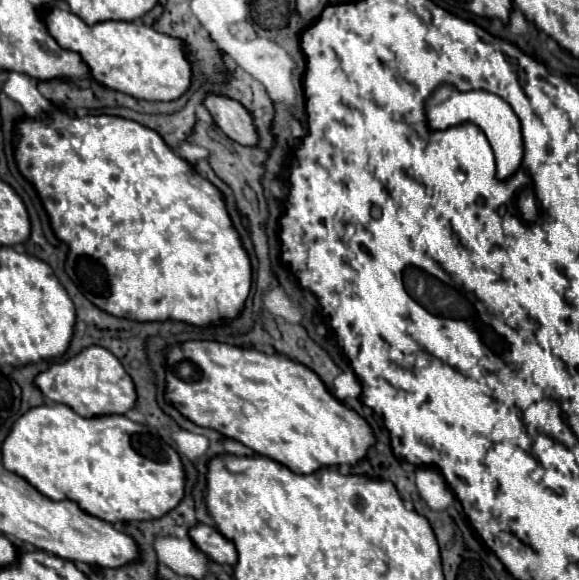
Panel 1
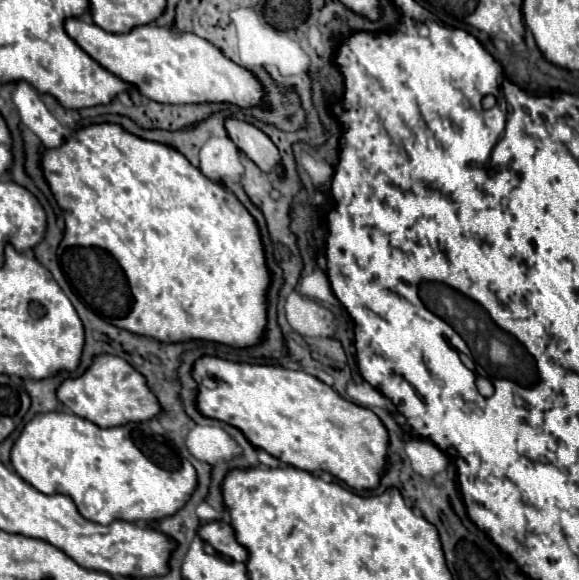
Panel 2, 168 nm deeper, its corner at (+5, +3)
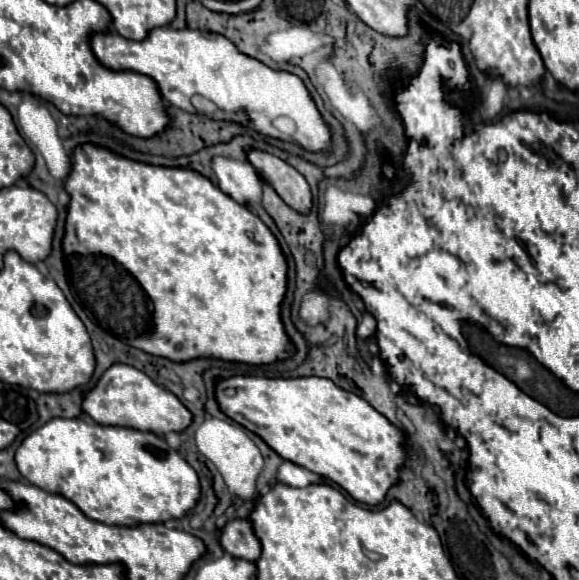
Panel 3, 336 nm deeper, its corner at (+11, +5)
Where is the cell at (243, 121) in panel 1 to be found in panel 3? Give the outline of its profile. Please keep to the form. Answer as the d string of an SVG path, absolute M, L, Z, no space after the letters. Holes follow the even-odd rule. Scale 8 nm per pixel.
M250 150L248 160L264 178L264 182L268 182L292 210L300 214L310 214L312 192L306 178L298 170L294 170L290 164L282 162L280 158L260 150Z

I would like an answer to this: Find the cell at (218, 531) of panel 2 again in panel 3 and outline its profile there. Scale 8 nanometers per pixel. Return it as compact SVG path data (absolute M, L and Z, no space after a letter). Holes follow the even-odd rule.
M236 518L228 522L222 528L220 544L234 558L242 558L242 560L260 558L260 540L256 538L256 532L252 530L252 524L248 520Z

